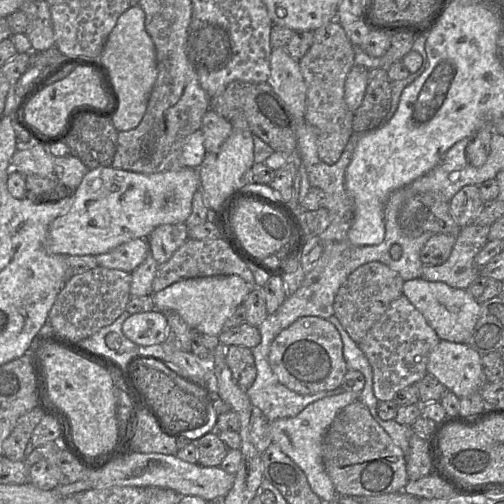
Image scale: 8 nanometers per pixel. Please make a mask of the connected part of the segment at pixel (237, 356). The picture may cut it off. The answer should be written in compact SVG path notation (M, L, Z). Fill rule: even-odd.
M236 345L228 346L225 350L225 362L238 386L247 391L254 383L257 374L251 349Z

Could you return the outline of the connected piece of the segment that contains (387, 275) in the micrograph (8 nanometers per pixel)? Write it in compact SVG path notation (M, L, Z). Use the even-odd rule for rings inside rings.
M372 261L353 271L340 286L333 304L334 315L357 344L381 318L389 305L402 295L404 280L387 265Z

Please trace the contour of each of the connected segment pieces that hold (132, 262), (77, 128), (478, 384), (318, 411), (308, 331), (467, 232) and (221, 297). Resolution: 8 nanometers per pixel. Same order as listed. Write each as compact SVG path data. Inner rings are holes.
M135 238L95 257L98 266L131 273L144 261L147 254L147 239Z
M84 113L76 118L65 143L70 155L80 159L88 169L108 167L117 150L118 133L112 118Z
M440 340L429 355L427 373L458 398L480 392L485 375L482 356L466 343Z
M343 391L309 404L297 416L270 422L273 443L290 457L305 473L312 491L323 502L337 499L337 492L329 478L322 460L322 441L339 410L359 399L359 394Z
M316 316L297 319L275 337L270 346L269 364L284 386L303 395L339 388L348 370L340 334L328 319Z
M474 223L462 227L447 261L438 266L423 265L420 277L466 290L480 274L474 259L488 242L489 230L489 226Z
M218 275L181 280L152 296L156 310L174 311L199 334L218 337L225 321L244 302L253 288L238 275Z

